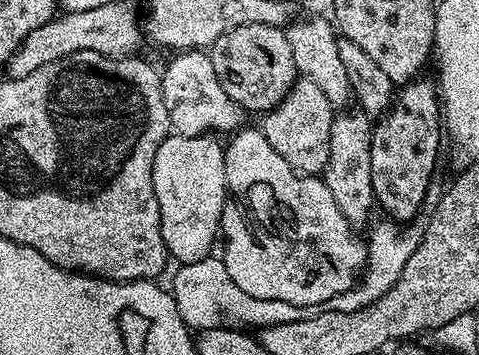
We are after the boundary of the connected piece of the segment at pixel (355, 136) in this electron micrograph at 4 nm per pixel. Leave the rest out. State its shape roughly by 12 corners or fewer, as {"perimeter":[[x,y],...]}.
{"perimeter":[[353,110],[330,126],[324,185],[342,218],[369,223],[373,121]]}

